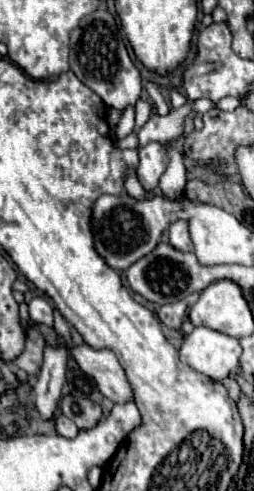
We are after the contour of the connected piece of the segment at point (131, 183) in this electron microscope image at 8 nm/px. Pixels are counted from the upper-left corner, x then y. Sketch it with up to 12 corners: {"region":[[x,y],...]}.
{"region":[[124,167],[124,189],[142,199],[144,189],[134,167]]}

